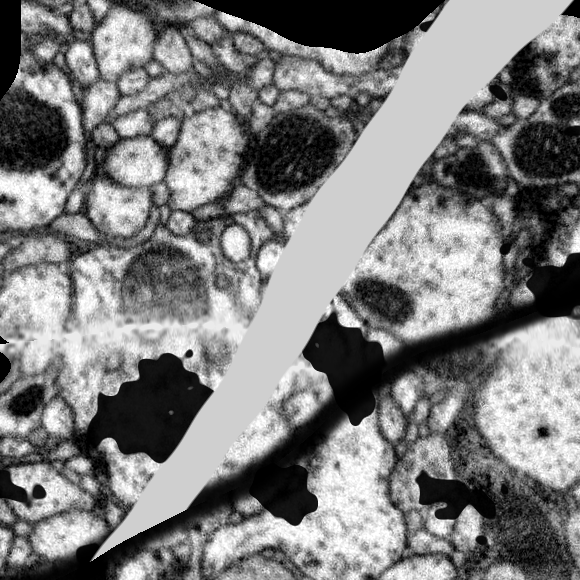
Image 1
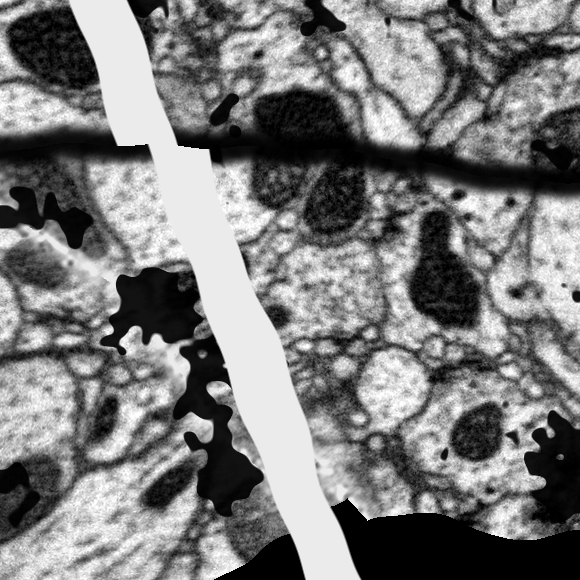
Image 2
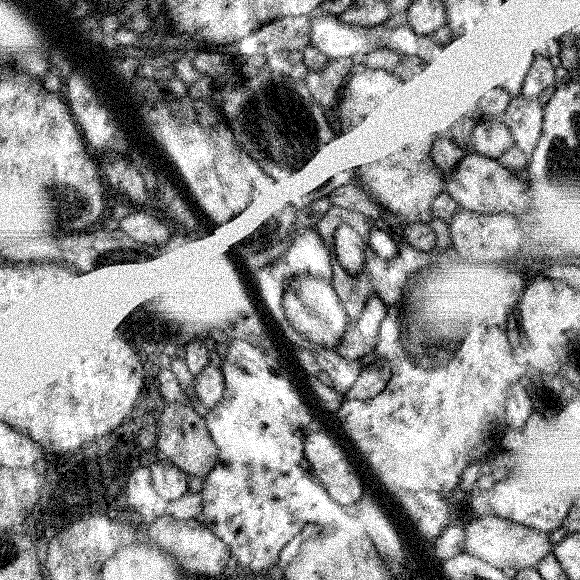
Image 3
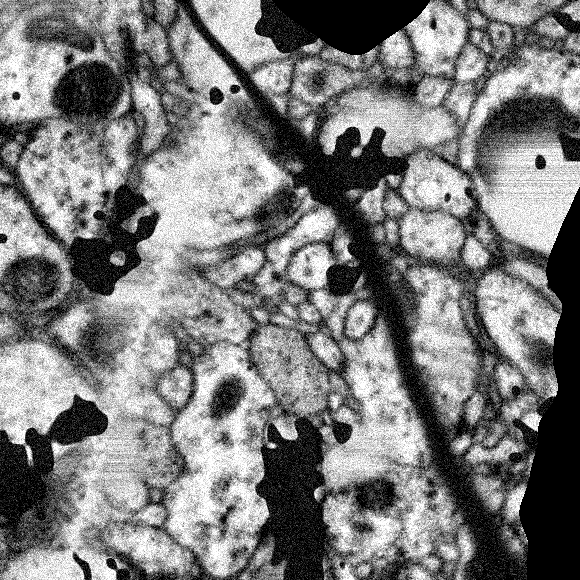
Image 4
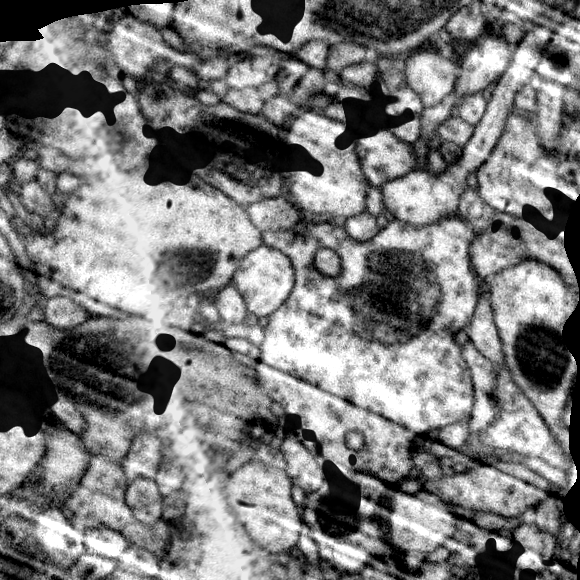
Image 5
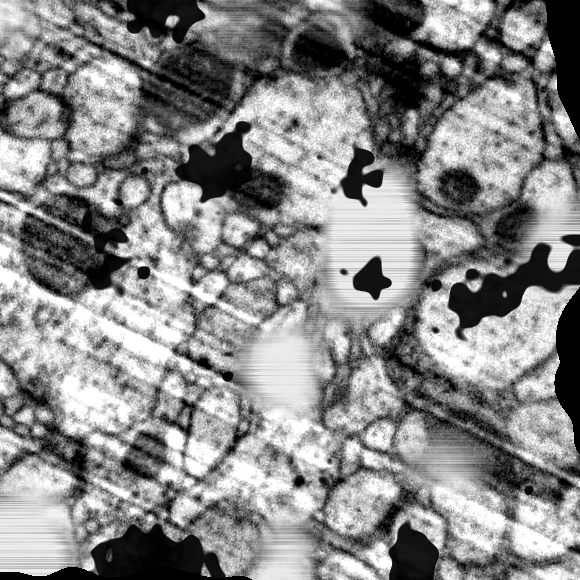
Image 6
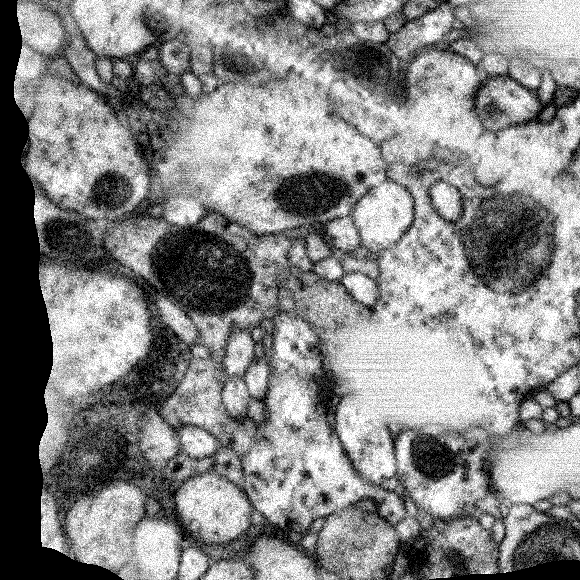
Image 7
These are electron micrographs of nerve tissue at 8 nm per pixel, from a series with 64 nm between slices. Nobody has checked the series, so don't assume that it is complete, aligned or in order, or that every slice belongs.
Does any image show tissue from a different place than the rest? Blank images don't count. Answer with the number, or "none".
2

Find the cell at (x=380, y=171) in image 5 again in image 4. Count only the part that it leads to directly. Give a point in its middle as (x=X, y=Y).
(x=428, y=184)

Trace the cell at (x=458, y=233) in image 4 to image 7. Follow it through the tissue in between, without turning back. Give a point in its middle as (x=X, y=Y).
(x=535, y=152)

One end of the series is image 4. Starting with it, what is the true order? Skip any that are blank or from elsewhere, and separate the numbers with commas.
4, 3, 1, 6, 7, 5

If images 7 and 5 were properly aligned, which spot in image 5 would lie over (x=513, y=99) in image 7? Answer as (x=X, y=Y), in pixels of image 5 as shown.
(x=400, y=156)

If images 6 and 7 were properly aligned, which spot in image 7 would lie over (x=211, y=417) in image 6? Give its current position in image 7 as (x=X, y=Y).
(x=365, y=418)

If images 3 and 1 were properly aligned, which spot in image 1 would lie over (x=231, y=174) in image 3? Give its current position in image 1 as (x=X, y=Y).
(x=390, y=250)

